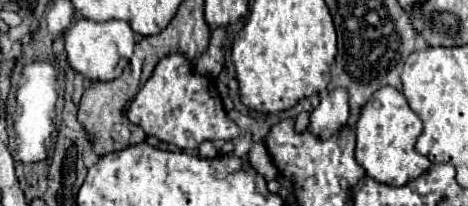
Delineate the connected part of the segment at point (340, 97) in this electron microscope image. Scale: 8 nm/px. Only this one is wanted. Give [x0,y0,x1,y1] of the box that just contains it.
[308,88,348,140]

